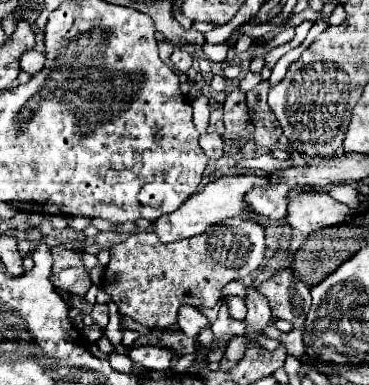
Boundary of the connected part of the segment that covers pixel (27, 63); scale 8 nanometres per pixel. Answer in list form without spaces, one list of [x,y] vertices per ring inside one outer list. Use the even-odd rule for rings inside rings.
[[[29,50],[21,56],[21,70],[29,72],[29,74],[37,74],[43,66],[45,66],[45,54],[37,52],[37,50]]]

